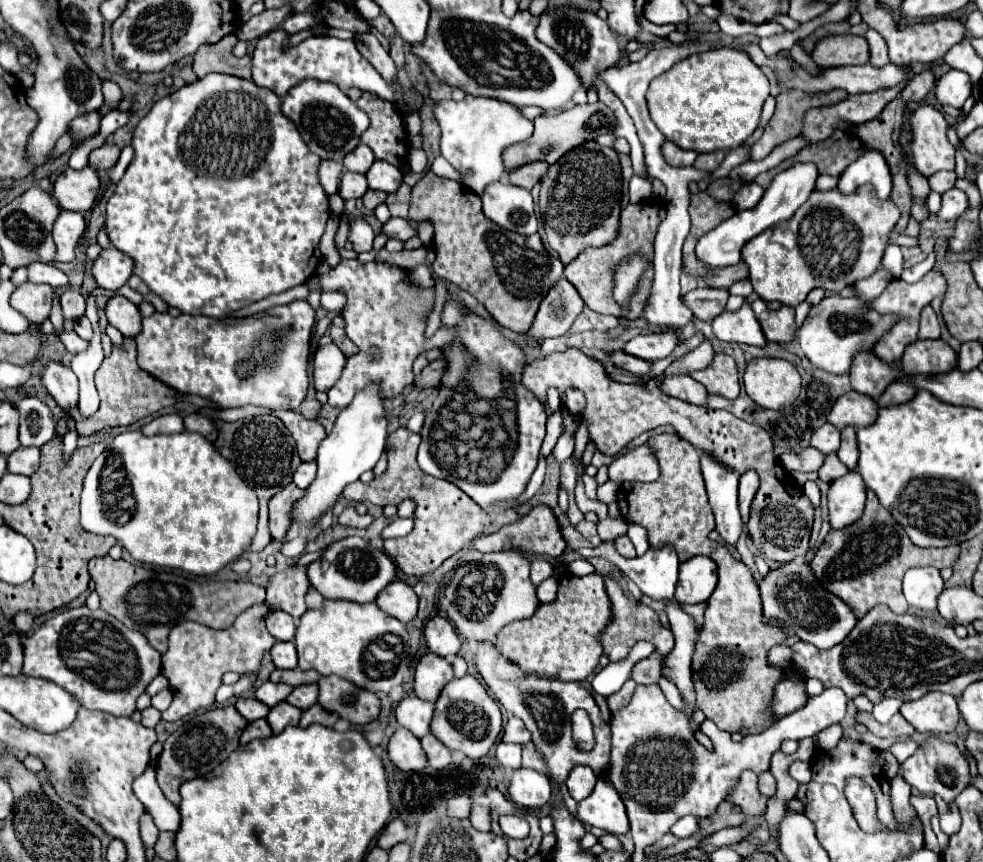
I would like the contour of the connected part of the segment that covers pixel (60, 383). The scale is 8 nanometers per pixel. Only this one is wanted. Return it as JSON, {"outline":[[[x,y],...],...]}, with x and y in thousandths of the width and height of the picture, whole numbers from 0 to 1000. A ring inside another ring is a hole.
{"outline":[[[50,421],[42,433],[44,447],[54,458],[54,463],[62,470],[62,474],[70,477],[76,474],[80,468],[80,447],[76,433],[62,423],[62,421]]]}

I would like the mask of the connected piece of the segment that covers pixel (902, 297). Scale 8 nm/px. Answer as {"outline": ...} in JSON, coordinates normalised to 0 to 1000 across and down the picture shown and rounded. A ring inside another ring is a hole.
{"outline":[[[945,314],[945,317],[943,317],[937,326],[933,326],[933,328],[921,328],[921,326],[917,326],[917,324],[908,324],[908,326],[902,331],[902,335],[896,340],[896,345],[892,345],[892,347],[886,352],[886,356],[888,356],[892,363],[896,363],[896,365],[910,365],[910,368],[913,368],[913,375],[892,396],[888,410],[890,410],[896,419],[900,419],[900,421],[904,421],[904,423],[915,421],[917,414],[919,414],[921,403],[923,403],[925,398],[929,398],[929,396],[935,393],[933,386],[935,386],[935,365],[937,365],[937,358],[939,358],[941,354],[945,354],[953,342],[961,342],[961,335],[963,335],[961,321],[955,319],[953,314]]]}

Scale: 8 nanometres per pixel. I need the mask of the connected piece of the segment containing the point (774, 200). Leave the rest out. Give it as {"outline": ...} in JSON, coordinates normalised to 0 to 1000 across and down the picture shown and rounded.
{"outline":[[[811,189],[799,198],[795,198],[786,212],[782,215],[782,219],[778,222],[776,231],[760,245],[750,245],[746,252],[738,254],[733,261],[729,261],[727,266],[723,266],[721,270],[717,270],[709,287],[707,287],[707,296],[709,300],[719,307],[721,312],[736,312],[742,307],[750,307],[754,303],[754,287],[766,277],[768,273],[772,273],[774,268],[778,268],[780,263],[786,263],[795,256],[803,256],[809,245],[821,233],[821,229],[825,226],[827,217],[829,217],[829,208],[831,208],[831,194],[827,189]]]}

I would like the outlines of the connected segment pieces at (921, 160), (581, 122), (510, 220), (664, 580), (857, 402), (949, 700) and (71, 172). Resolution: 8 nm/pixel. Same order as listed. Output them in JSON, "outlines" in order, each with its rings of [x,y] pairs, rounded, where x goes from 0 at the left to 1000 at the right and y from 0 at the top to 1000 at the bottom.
{"outlines":[[[[935,122],[925,131],[927,140],[927,184],[931,196],[945,205],[953,198],[972,196],[972,173],[963,160],[965,144],[947,122]]],[[[597,119],[597,122],[585,122],[579,129],[571,129],[569,133],[554,133],[561,136],[561,140],[544,140],[544,157],[538,164],[518,168],[512,177],[512,187],[516,198],[524,196],[526,191],[538,189],[538,187],[556,187],[565,189],[571,180],[575,180],[579,173],[585,168],[591,168],[599,161],[605,161],[611,150],[624,150],[624,129],[617,122],[607,119]]],[[[508,210],[493,219],[491,247],[508,263],[528,273],[542,273],[548,263],[540,224],[520,212]]],[[[617,628],[617,630],[611,630],[609,635],[605,636],[591,636],[589,642],[594,647],[600,647],[603,645],[613,646],[622,653],[626,653],[636,669],[640,669],[642,674],[646,674],[646,679],[652,683],[654,690],[662,693],[664,697],[683,697],[685,690],[687,690],[687,676],[689,676],[689,658],[691,658],[691,648],[689,648],[689,642],[685,639],[683,632],[674,635],[674,637],[660,637],[654,646],[646,646],[646,648],[636,648],[632,646],[626,635],[624,635],[624,628]]],[[[872,454],[854,461],[841,481],[841,488],[851,498],[858,498],[862,493],[880,495],[886,493],[890,486],[892,486],[892,468],[886,461],[876,458]]],[[[953,802],[919,816],[915,827],[937,850],[969,850],[978,834],[972,809]]],[[[95,194],[86,196],[66,196],[54,212],[54,229],[62,242],[89,247],[101,222],[101,205]]]]}

